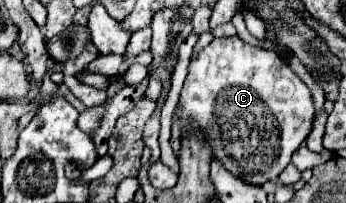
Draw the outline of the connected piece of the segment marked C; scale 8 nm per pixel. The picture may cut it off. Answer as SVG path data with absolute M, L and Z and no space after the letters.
M239 37L213 39L197 53L197 57L189 63L189 73L177 107L181 109L181 137L187 137L193 131L203 133L203 137L211 141L211 157L215 157L229 173L255 187L261 187L283 173L283 169L291 163L293 153L307 139L315 115L311 91L291 71L291 67L275 51L253 47Z

